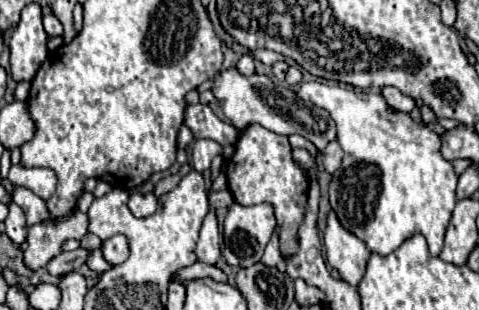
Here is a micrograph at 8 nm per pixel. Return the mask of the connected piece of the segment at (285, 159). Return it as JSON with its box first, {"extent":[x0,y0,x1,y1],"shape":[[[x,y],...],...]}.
{"extent":[228,124,308,258],"shape":[[[250,124],[242,138],[238,140],[236,152],[230,158],[228,164],[228,186],[232,190],[232,196],[242,206],[252,206],[260,202],[268,202],[274,206],[276,220],[282,226],[280,232],[280,248],[282,256],[288,258],[298,250],[296,244],[296,228],[302,222],[306,198],[308,198],[308,178],[298,168],[298,164],[292,160],[292,146],[288,142],[288,136],[274,134],[258,124]]]}

